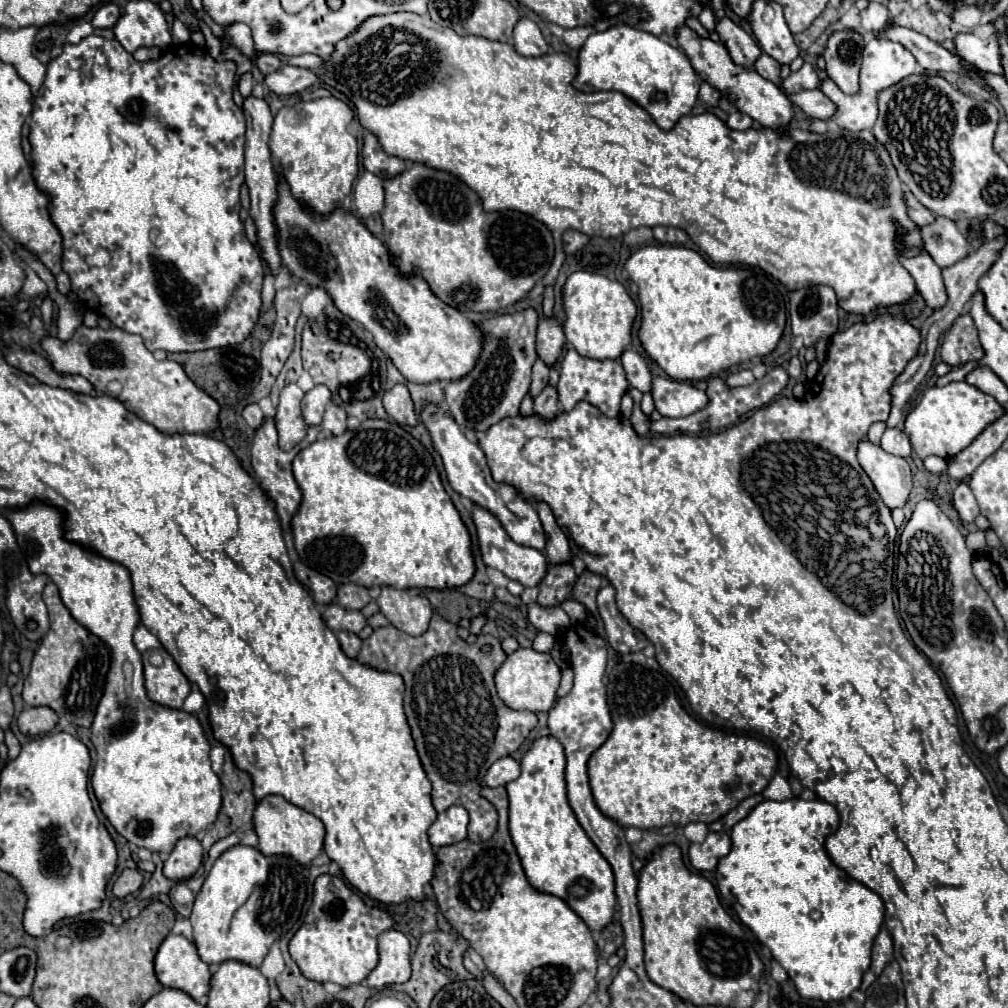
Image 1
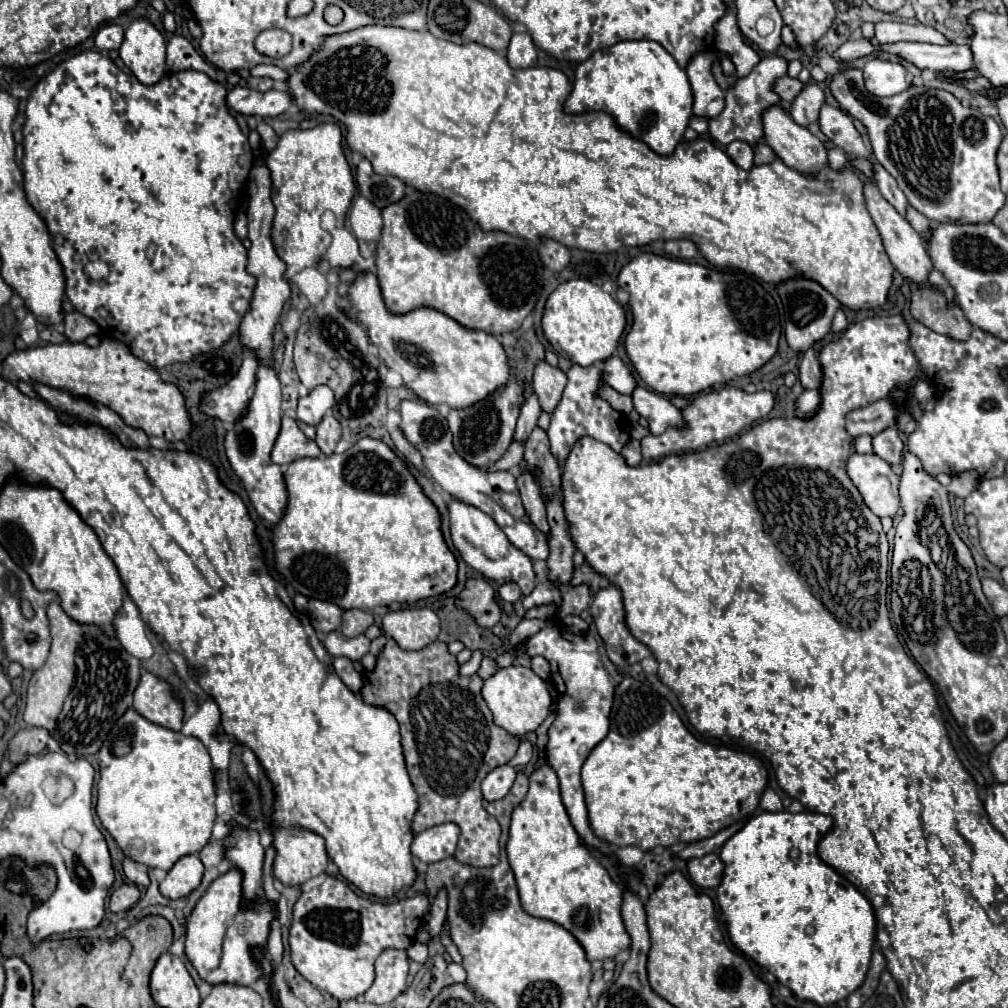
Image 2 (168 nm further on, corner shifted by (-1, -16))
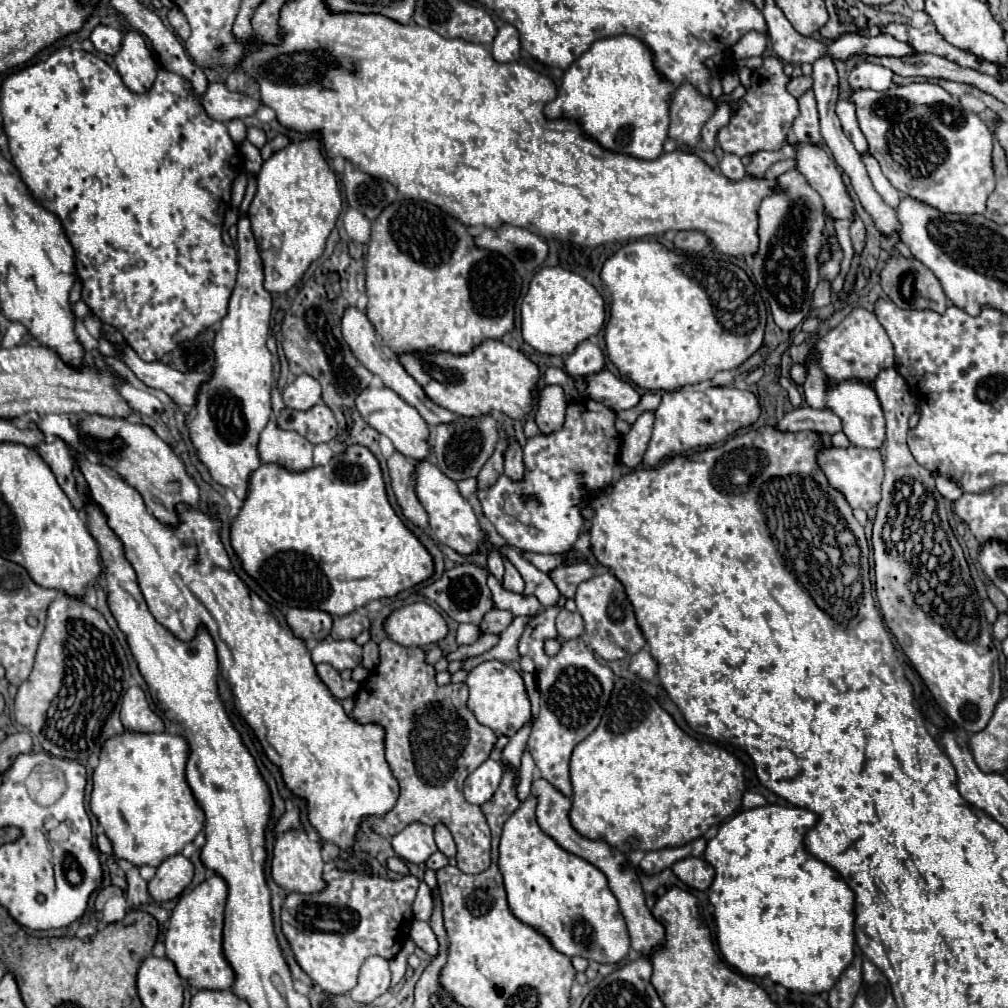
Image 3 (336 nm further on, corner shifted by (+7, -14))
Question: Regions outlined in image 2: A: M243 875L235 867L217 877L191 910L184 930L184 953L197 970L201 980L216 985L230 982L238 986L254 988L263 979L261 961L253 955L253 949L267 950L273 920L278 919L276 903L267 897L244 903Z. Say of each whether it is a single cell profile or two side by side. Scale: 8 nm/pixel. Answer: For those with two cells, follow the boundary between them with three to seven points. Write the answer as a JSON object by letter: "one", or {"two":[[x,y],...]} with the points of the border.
{"A":"one"}

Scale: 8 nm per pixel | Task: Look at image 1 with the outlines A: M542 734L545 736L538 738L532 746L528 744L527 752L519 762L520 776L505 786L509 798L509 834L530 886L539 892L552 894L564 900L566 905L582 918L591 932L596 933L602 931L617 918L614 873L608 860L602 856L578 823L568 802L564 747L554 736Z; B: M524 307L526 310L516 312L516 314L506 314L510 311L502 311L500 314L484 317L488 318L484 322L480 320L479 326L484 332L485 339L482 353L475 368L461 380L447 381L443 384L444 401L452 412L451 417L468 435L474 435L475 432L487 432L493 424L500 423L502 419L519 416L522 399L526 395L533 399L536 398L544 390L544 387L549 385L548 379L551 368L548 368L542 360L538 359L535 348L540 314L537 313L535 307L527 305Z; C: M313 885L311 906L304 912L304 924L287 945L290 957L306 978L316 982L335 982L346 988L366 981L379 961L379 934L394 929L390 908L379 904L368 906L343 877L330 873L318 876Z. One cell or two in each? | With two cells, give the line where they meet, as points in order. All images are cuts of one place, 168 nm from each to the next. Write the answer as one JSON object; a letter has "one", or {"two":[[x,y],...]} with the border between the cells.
{"A":"one","B":{"two":[[537,358],[531,367],[528,394]]},"C":"one"}

